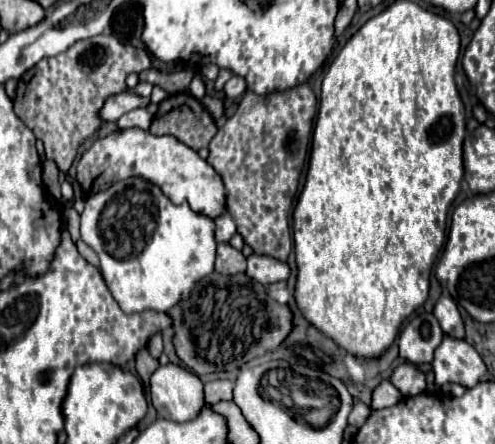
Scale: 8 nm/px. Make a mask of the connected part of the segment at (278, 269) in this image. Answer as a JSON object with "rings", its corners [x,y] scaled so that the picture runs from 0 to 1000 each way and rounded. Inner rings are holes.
{"rings":[[[507,574],[499,579],[499,619],[531,642],[547,642],[560,633],[580,633],[588,619],[588,601],[539,574]]]}

